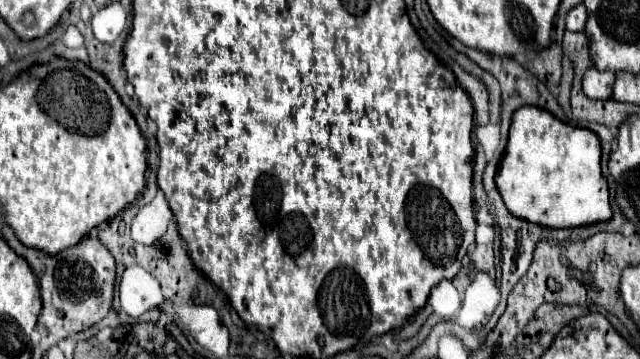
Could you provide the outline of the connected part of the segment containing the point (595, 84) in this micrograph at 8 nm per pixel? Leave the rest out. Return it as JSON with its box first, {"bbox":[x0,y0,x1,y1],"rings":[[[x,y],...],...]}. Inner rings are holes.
{"bbox":[582,67,616,101],"rings":[[[590,67],[584,75],[584,81],[582,81],[584,95],[590,99],[596,99],[596,101],[610,99],[614,79],[616,79],[614,71],[598,71],[596,67]]]}

